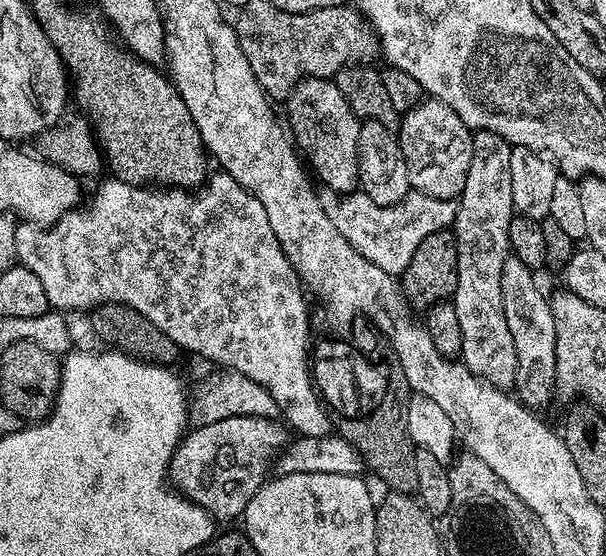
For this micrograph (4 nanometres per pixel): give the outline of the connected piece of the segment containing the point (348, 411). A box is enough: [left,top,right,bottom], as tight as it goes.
[310,336,417,494]

